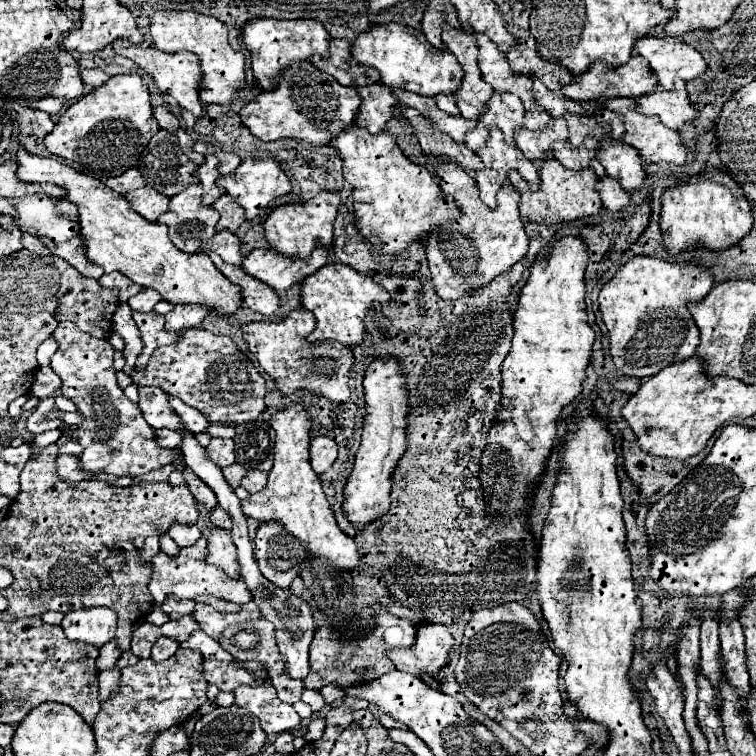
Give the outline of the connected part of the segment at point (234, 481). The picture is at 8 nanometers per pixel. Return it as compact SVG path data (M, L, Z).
M232 463L232 465L224 467L222 473L224 473L226 481L230 481L230 487L232 487L232 489L236 489L236 487L240 485L240 479L246 477L246 469L244 469L240 463Z

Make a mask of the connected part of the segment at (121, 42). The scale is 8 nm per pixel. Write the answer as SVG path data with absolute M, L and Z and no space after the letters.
M118 39L112 43L114 51L118 55L124 55L128 59L132 59L140 69L144 69L148 75L152 75L152 79L156 81L156 85L160 87L160 91L168 97L172 97L182 109L194 113L196 117L202 115L202 103L198 97L198 87L200 87L200 61L194 53L190 51L178 51L178 53L164 53L158 51L154 47L148 45L134 45L132 41L126 39Z

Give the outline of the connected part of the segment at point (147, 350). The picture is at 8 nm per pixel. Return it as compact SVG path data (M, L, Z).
M132 311L132 319L136 321L136 325L140 329L140 337L142 337L142 345L144 345L138 359L136 359L136 369L142 371L156 347L170 345L170 343L178 341L180 335L178 333L168 333L164 329L164 315L156 315L156 311L150 311L150 313Z

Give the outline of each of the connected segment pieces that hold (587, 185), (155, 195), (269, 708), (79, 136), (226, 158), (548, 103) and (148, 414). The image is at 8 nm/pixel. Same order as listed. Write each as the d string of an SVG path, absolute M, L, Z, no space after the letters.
M556 159L544 161L540 169L540 187L538 191L532 191L524 177L518 171L510 171L510 183L518 187L520 191L520 215L528 221L546 221L546 223L562 223L562 221L574 221L588 215L598 215L602 209L602 201L598 197L598 191L594 189L598 177L592 167L572 171L560 165Z
M138 189L138 191L130 191L124 195L126 201L130 203L130 207L140 213L142 217L146 217L148 221L156 221L160 213L166 213L170 207L168 207L168 197L158 193L156 189Z
M270 683L260 687L236 687L234 705L250 709L260 719L260 725L268 735L298 729L302 721L290 703L278 699L276 689Z
M120 73L72 103L46 135L44 145L52 155L76 161L88 175L106 181L134 167L156 131L148 85L138 73Z
M220 153L220 173L222 175L230 175L234 173L234 169L240 165L240 157L234 153Z
M532 77L534 81L534 99L552 115L552 117L560 117L564 113L580 113L580 111L590 111L596 107L596 103L588 103L586 107L576 105L572 99L566 99L562 93L554 93L550 89L546 89L546 85L542 85L536 77Z
M140 387L138 407L140 407L146 423L152 429L160 429L160 427L166 427L172 431L182 429L182 419L170 407L166 391L162 391L158 387Z

